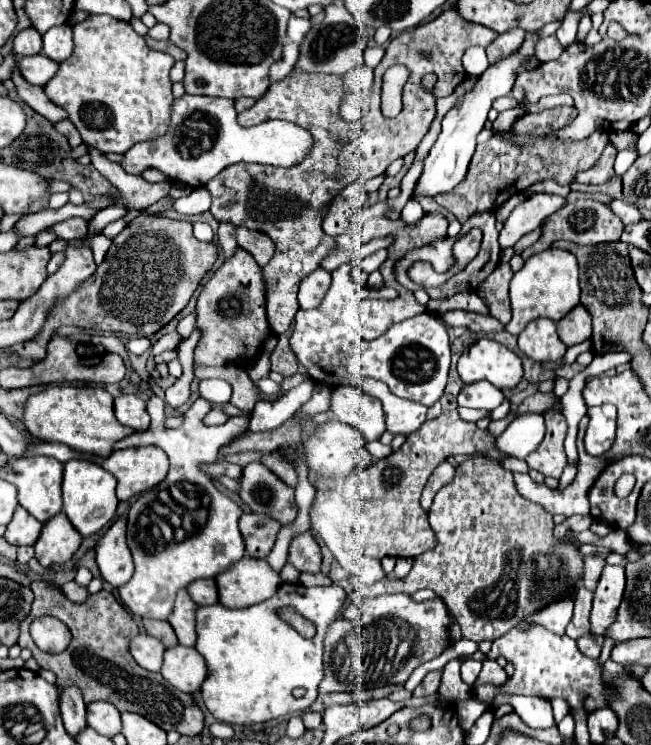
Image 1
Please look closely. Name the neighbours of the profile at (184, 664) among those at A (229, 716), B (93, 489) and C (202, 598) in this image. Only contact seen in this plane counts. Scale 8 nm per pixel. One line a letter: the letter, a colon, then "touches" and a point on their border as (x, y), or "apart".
A: touches (205, 665)
B: apart
C: apart

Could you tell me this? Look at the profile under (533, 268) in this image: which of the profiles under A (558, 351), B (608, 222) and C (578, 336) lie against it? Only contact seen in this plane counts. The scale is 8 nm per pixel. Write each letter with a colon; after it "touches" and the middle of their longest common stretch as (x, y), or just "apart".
A: touches (534, 319)
B: touches (532, 255)
C: touches (567, 312)

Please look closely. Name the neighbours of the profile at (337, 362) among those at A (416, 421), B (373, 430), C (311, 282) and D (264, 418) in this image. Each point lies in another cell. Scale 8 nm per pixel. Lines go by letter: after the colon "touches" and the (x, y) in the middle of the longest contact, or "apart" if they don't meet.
A: touches (393, 393)
B: touches (347, 385)
C: touches (319, 304)
D: touches (312, 380)

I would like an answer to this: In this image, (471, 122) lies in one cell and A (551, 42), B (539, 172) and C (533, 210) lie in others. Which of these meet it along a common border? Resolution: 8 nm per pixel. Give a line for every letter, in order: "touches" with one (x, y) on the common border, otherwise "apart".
A: touches (536, 45)
B: touches (465, 176)
C: apart

